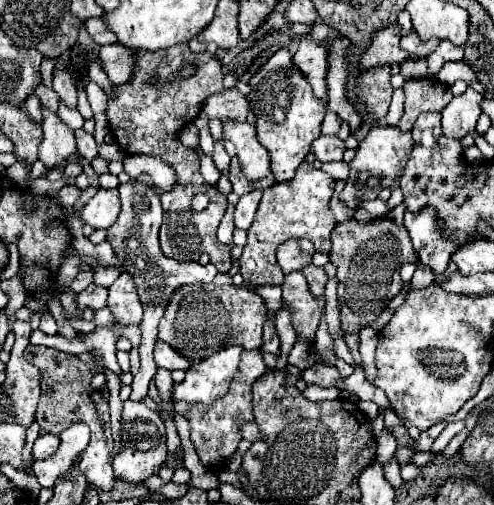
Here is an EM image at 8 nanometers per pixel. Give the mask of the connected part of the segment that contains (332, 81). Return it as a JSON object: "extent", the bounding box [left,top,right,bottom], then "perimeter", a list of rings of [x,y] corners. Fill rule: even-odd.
{"extent":[328,39,362,133],"perimeter":[[[336,39],[334,43],[328,43],[328,49],[332,51],[332,55],[328,57],[328,109],[332,109],[334,113],[338,113],[338,117],[342,117],[342,121],[350,123],[352,133],[358,131],[358,127],[362,125],[362,119],[358,115],[358,111],[350,105],[350,101],[346,99],[346,79],[348,79],[348,59],[346,59],[346,49],[350,47],[348,39]]]}

